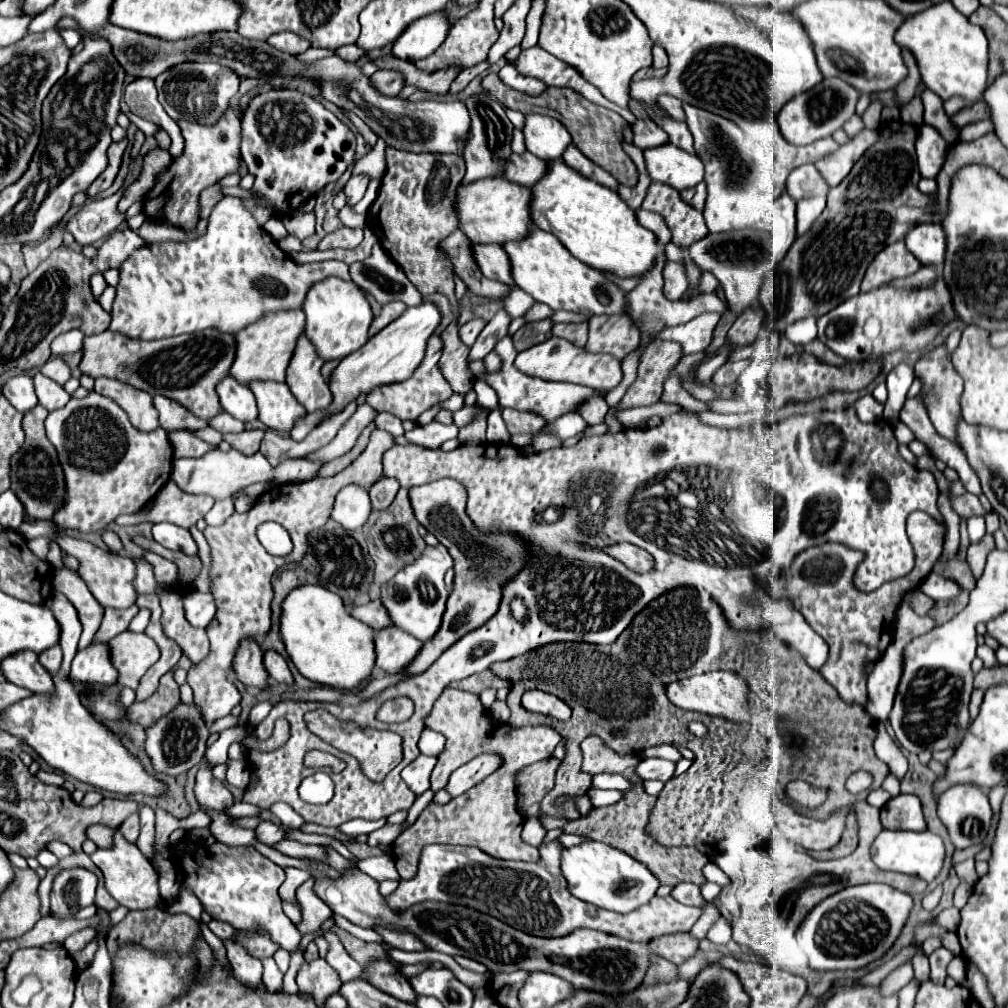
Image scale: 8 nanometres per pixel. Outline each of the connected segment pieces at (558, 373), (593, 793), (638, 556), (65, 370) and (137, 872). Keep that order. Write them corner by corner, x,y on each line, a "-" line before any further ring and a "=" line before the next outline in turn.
550,338
542,344
536,344
524,352
518,352
516,356
516,368
520,368
528,376
538,377
546,381
572,382
572,384
582,384
590,388
602,388
610,391
616,388
622,380
622,368
620,362
608,354
592,354
586,352
584,348
572,346
564,338
=
592,788
588,792
588,798
592,802
592,806
610,806
610,804
616,804
622,800
620,796
622,792
616,792
616,790
598,790
598,788
=
616,544
616,546
606,548
606,552
610,556
614,556
616,560
624,562
634,572
646,572
654,566
654,562
648,558
648,554
644,550
632,546
632,544
=
50,358
50,360
42,366
40,372
42,372
44,376
52,378
52,380
58,382
58,384
64,384
64,382
70,378
70,368
66,366
66,362
64,362
62,358
=
120,826
114,832
114,844
112,844
112,848
106,848
106,850
104,848
98,848
90,858
102,870
106,890
122,906
126,906
130,910
146,910
146,908
156,908
158,906
158,902
160,902
158,874
152,868
152,864
140,854
140,850
136,848
136,844
130,844
122,836

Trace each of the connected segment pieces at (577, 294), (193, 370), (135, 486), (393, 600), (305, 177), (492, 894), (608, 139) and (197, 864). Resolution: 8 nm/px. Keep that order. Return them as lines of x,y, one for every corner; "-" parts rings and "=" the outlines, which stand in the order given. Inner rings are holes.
532,228
528,236
504,242
502,248
510,258
514,284
530,294
536,302
542,302
552,310
572,310
588,316
622,314
626,310
624,292
618,290
616,284
608,282
602,272
572,258
572,254
568,254
568,250
560,246
560,240
554,234
=
110,330
94,336
86,336
82,342
80,372
90,378
112,378
124,384
136,386
150,396
162,394
186,406
194,416
210,420
220,410
216,398
216,382
228,376
234,362
234,338
232,334
220,334
218,330
204,330
196,334
180,334
164,340
130,340
=
96,392
82,400
70,398
64,408
48,414
44,426
64,470
66,498
52,518
64,530
102,532
120,514
136,514
148,506
170,480
172,446
168,434
162,428
140,434
110,398
=
442,544
428,546
414,562
404,566
390,582
382,586
380,600
392,620
392,626
416,636
420,642
426,642
436,634
448,598
448,590
444,584
444,574
448,568
452,568
452,558
448,550
444,550
=
270,90
254,96
242,114
240,126
240,156
244,166
248,168
248,174
254,176
254,184
250,190
254,192
256,204
260,208
268,208
270,212
274,212
274,216
286,216
294,212
304,200
318,194
326,184
336,182
354,162
356,136
352,134
352,130
322,102
298,90
=
556,838
539,847
540,859
537,862
504,862
498,858
488,858
488,854
476,848
432,844
422,850
416,878
400,880
396,892
386,900
396,910
406,910
408,906
424,900
466,904
494,918
500,918
516,930
540,938
560,938
574,932
576,928
590,928
626,938
630,942
650,942
666,934
690,932
690,928
696,924
696,908
684,906
670,896
654,896
652,902
630,914
608,912
568,896
560,868
563,849
=
490,72
482,80
482,88
488,90
490,94
494,94
496,98
500,98
500,102
506,108
518,110
524,116
526,114
546,114
546,116
556,118
570,132
572,144
588,160
592,160
596,166
610,172
622,186
634,186
636,184
636,168
634,168
632,160
628,158
628,154
622,150
622,130
628,122
622,116
618,116
616,112
610,112
602,106
596,106
596,104
588,102
584,96
576,94
572,88
546,88
542,94
530,96
530,94
524,94
524,92
518,92
518,90
506,86
498,78
498,74
494,74
494,72
=
188,834
182,842
176,844
176,850
184,850
185,856
181,865
186,866
186,878
184,884
194,890
194,894
204,904
204,910
214,918
232,924
238,930
252,930
252,932
268,932
274,944
290,952
290,968
284,976
282,990
288,990
288,994
296,994
296,970
304,964
304,948
300,948
302,934
298,928
290,922
290,918
282,910
282,900
278,896
280,884
286,880
286,874
280,866
276,866
272,860
262,856
254,846
240,846
240,848
228,848
220,842
212,846
202,846
192,842

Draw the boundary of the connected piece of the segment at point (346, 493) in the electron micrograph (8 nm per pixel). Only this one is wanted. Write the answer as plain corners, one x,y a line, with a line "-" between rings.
358,484
344,486
334,500
332,518
346,530
360,530
370,516
368,492

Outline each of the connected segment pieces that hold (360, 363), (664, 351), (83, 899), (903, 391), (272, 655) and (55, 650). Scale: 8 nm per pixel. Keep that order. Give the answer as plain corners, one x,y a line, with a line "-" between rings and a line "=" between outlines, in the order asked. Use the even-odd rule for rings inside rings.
420,304
416,308
408,308
396,322
390,322
384,330
380,330
376,336
372,336
360,350
346,356
336,370
332,372
328,386
332,392
332,402
324,410
316,410
312,414
306,414
304,418
296,420
294,428
290,430
292,440
304,440
316,426
320,426
328,416
342,412
352,400
356,400
360,394
370,394
378,386
404,382
412,376
416,366
424,358
424,348
432,332
436,330
440,322
438,308
434,304
=
652,340
638,368
638,378
620,402
620,408
648,406
660,400
662,384
682,356
682,346
668,340
=
74,868
56,876
52,888
52,916
70,920
78,910
94,904
96,876
88,870
=
898,364
888,376
886,376
886,386
888,386
888,400
884,404
884,420
890,424
898,422
898,412
904,406
908,388
914,382
914,370
908,364
=
274,650
264,652
264,668
266,668
266,672
268,672
274,680
278,680
278,682
284,682
284,684
292,684
292,682
294,682
294,680
292,680
292,674
290,674
290,670
288,670
286,660
284,660
278,652
274,652
=
52,646
50,650
44,650
44,654
40,654
38,660
54,676
56,670
60,668
60,662
62,662
62,648
60,646

